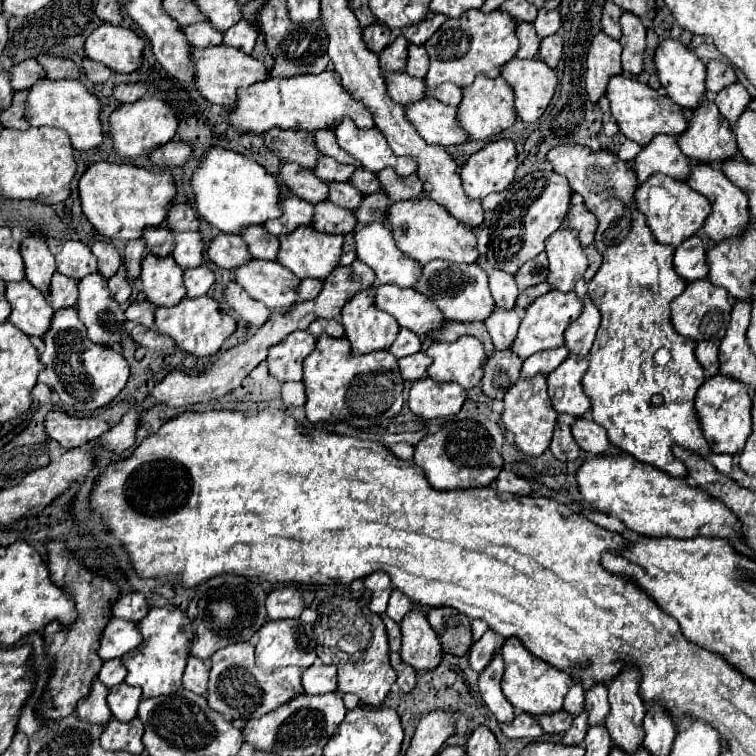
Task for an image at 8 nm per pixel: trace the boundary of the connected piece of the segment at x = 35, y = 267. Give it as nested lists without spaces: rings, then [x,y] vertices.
[[[29,237],[21,243],[21,255],[25,261],[25,273],[27,281],[37,287],[45,297],[49,295],[49,279],[57,271],[55,257],[47,247],[47,241]]]

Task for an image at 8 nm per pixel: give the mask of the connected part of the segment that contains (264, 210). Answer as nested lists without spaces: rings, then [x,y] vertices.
[[[209,149],[191,179],[191,187],[195,193],[195,207],[199,215],[221,233],[239,235],[251,225],[265,225],[265,221],[277,219],[281,215],[281,191],[277,179],[267,173],[257,161],[251,161],[245,155],[227,149]]]

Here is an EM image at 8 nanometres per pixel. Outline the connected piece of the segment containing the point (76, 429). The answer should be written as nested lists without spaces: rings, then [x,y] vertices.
[[[53,411],[45,419],[45,433],[49,439],[57,441],[63,449],[75,449],[81,447],[97,437],[101,437],[105,431],[109,431],[111,425],[101,419],[77,419],[69,417],[67,413]]]

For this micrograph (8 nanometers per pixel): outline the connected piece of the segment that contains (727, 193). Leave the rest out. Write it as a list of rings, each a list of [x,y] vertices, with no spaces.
[[[695,165],[689,173],[687,185],[693,187],[695,191],[699,191],[701,195],[705,195],[711,201],[711,209],[713,213],[707,217],[705,221],[705,233],[711,241],[723,241],[725,237],[737,237],[737,233],[741,233],[741,229],[745,229],[745,225],[749,225],[749,205],[747,205],[747,197],[745,193],[735,187],[721,169],[713,169],[713,165]]]

